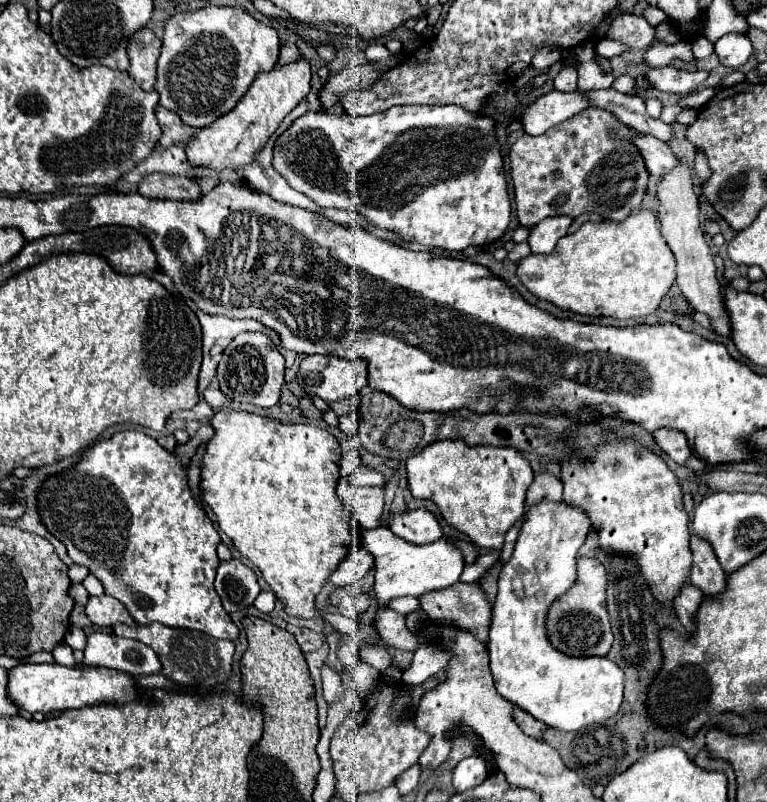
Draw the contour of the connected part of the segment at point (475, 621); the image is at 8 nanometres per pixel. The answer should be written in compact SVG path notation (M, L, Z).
M454 583L446 589L436 589L430 593L424 593L420 599L420 607L430 615L432 621L438 619L448 619L448 621L456 621L458 627L462 629L470 629L470 633L480 641L480 643L488 643L488 629L490 629L490 619L492 619L492 611L490 605L486 601L486 595L482 591L482 587L478 583Z

